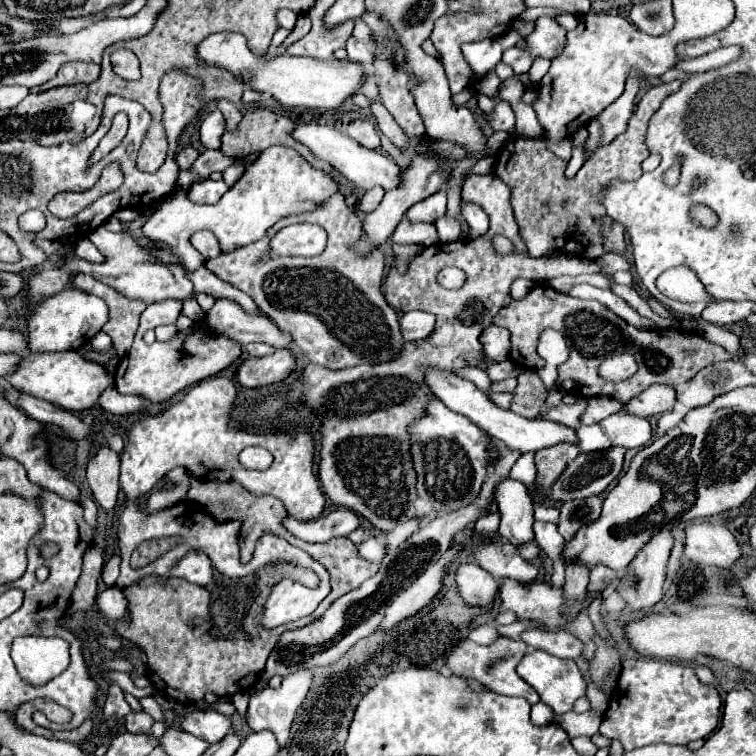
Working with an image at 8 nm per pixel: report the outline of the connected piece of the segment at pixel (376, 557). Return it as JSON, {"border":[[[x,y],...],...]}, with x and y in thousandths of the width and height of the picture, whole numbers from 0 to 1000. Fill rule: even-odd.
{"border":[[[488,710],[488,713],[483,713],[483,716],[475,721],[475,731],[478,731],[483,739],[488,739],[488,742],[501,745],[501,742],[512,734],[512,724],[504,721],[504,718],[499,718],[493,710]]]}

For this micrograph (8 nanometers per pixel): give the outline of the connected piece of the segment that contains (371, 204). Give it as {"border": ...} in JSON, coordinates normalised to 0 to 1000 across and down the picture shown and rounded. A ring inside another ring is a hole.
{"border":[[[493,247],[493,250],[483,253],[483,255],[475,261],[475,271],[472,271],[472,276],[480,279],[480,282],[493,279],[493,276],[501,271],[501,266],[507,263],[507,258],[509,258],[509,253],[507,253],[504,247]]]}

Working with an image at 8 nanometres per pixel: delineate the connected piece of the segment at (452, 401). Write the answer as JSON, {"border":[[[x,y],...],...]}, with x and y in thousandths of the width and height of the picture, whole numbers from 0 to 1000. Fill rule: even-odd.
{"border":[[[567,488],[565,496],[562,496],[562,507],[567,509],[570,520],[575,525],[581,525],[597,544],[620,552],[634,567],[639,567],[644,575],[649,575],[652,581],[657,581],[660,586],[665,586],[673,594],[681,594],[687,599],[700,599],[700,597],[731,591],[731,589],[739,589],[739,586],[755,586],[755,589],[761,586],[761,567],[742,562],[742,560],[734,560],[734,557],[724,557],[724,554],[694,554],[694,552],[689,552],[689,549],[684,549],[673,541],[668,544],[668,541],[657,538],[623,504],[610,501],[602,493]]]}

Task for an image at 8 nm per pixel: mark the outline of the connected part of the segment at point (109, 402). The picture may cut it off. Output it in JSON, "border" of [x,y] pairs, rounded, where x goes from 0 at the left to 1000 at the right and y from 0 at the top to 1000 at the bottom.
{"border":[[[144,512],[134,528],[131,528],[131,536],[144,544],[144,546],[152,546],[152,549],[171,549],[171,546],[181,546],[184,541],[189,541],[192,530],[187,530],[187,525],[179,525],[179,522],[160,522],[155,520],[149,512]]]}

